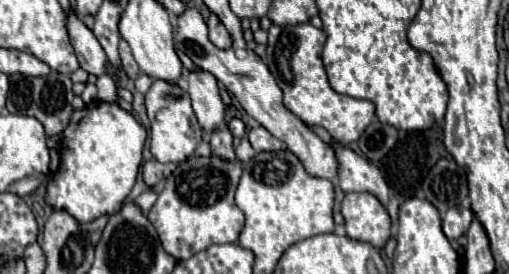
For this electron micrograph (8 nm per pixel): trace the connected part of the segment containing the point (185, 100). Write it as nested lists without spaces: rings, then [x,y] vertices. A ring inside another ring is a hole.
[[[155,80],[145,96],[147,114],[151,122],[151,154],[159,162],[183,162],[189,158],[201,142],[201,126],[189,104],[189,94],[177,84]]]

